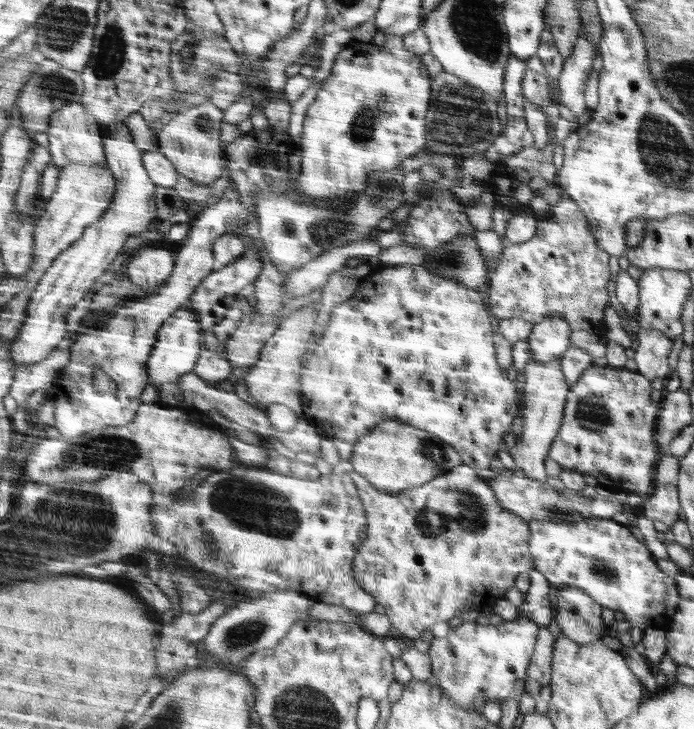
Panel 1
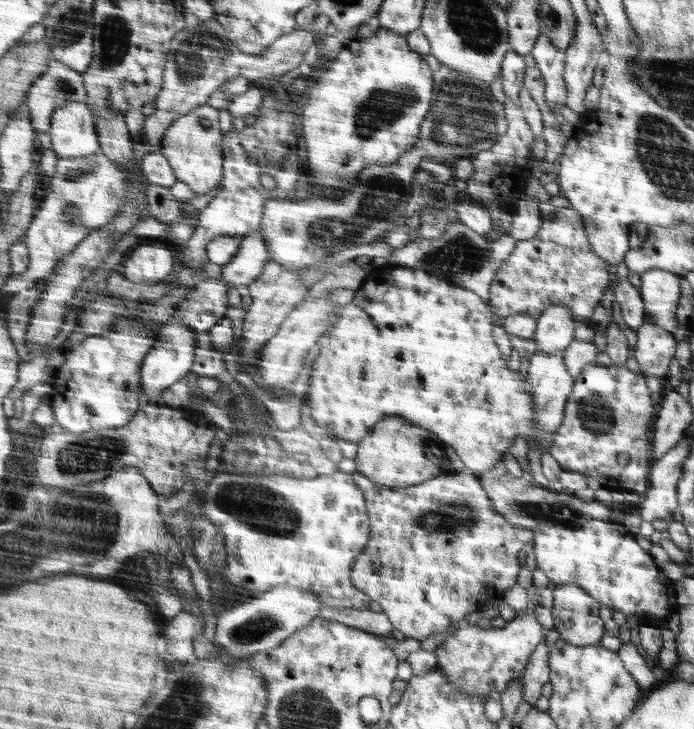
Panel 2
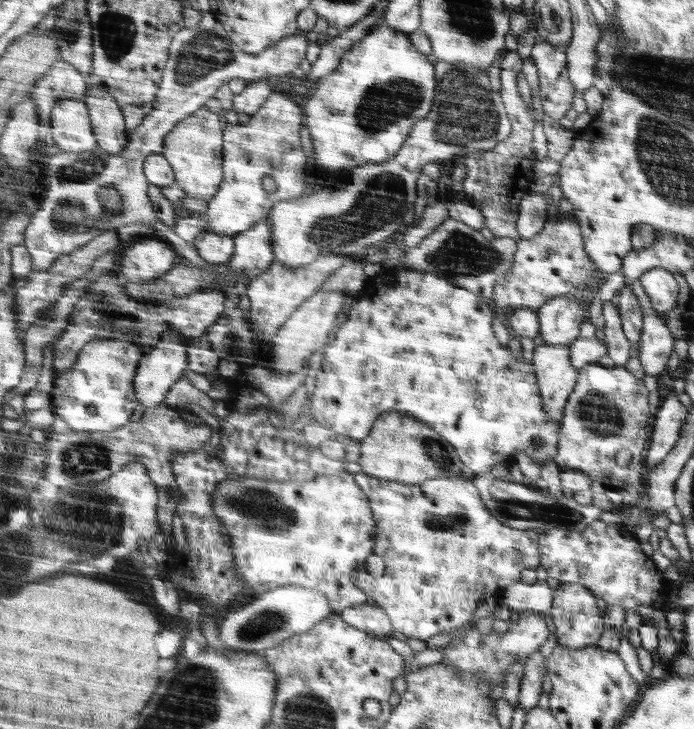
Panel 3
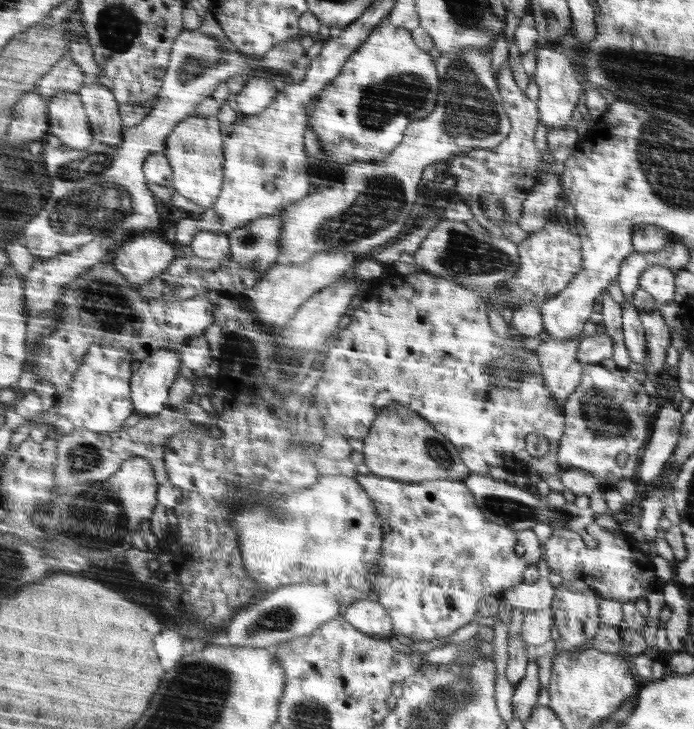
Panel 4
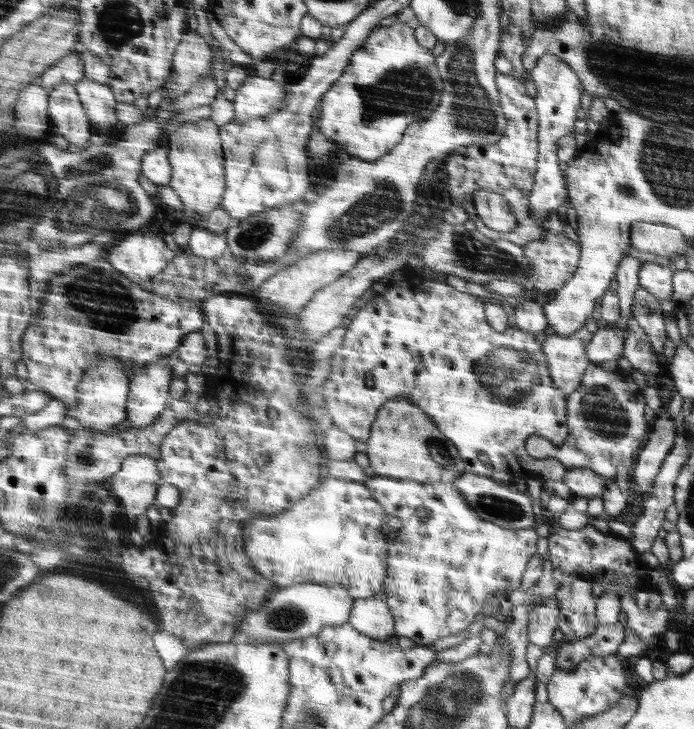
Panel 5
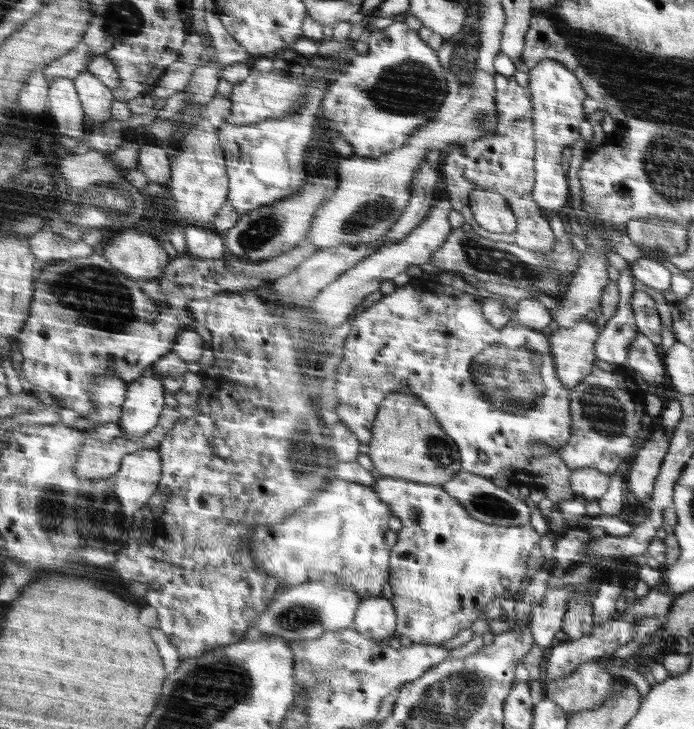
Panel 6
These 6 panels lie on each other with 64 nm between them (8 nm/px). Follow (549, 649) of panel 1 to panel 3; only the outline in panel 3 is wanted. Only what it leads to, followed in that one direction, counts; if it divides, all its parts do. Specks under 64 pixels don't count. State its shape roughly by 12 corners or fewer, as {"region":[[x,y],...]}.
{"region":[[536,650],[524,662],[518,707],[537,707],[546,657]]}

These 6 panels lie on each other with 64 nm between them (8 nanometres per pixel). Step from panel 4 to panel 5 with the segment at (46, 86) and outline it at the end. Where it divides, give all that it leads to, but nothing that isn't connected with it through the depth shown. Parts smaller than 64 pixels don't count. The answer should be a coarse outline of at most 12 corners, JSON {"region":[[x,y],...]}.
{"region":[[74,51],[42,75],[51,94],[60,84],[78,86],[86,61]]}

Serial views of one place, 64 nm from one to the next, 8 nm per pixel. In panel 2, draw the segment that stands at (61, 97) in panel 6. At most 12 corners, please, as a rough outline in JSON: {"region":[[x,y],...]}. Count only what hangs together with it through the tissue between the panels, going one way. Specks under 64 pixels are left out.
{"region":[[86,101],[58,108],[50,134],[59,160],[103,151]]}

